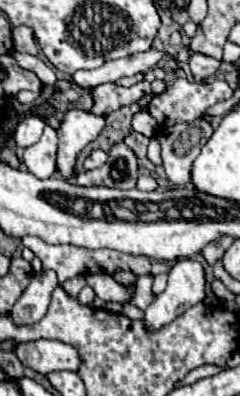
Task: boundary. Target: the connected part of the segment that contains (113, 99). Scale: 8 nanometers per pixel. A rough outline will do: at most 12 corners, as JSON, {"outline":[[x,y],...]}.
{"outline":[[164,81],[134,87],[102,83],[92,87],[94,115],[132,105],[148,93],[162,93]]}

